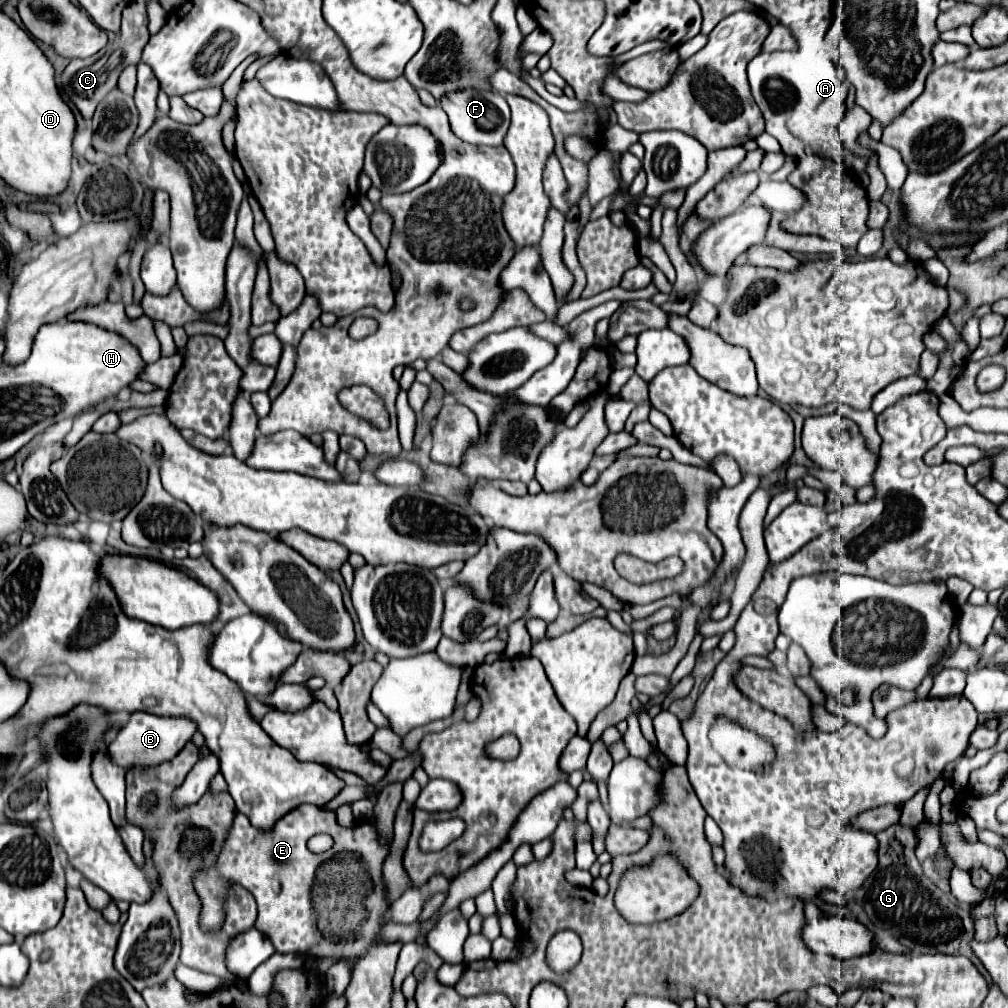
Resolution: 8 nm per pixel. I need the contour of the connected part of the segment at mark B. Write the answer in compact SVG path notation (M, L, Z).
M144 711L132 713L130 721L112 739L108 751L112 759L124 769L134 765L148 767L172 759L194 733L196 733L196 723L188 717L152 717L152 713L144 713Z

